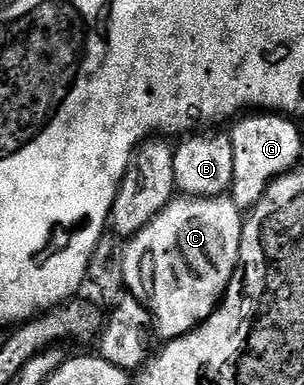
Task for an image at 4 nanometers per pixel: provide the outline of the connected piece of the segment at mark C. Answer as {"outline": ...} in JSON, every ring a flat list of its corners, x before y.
{"outline":[[174,197,172,202,148,222,137,233,137,237,128,239,124,247,123,272,128,293,134,298,144,300,153,311,153,321,158,335,162,339,182,338,195,327,205,322,217,310,237,271,239,248,241,247,241,228,243,212,233,203,232,197,187,198]]}

